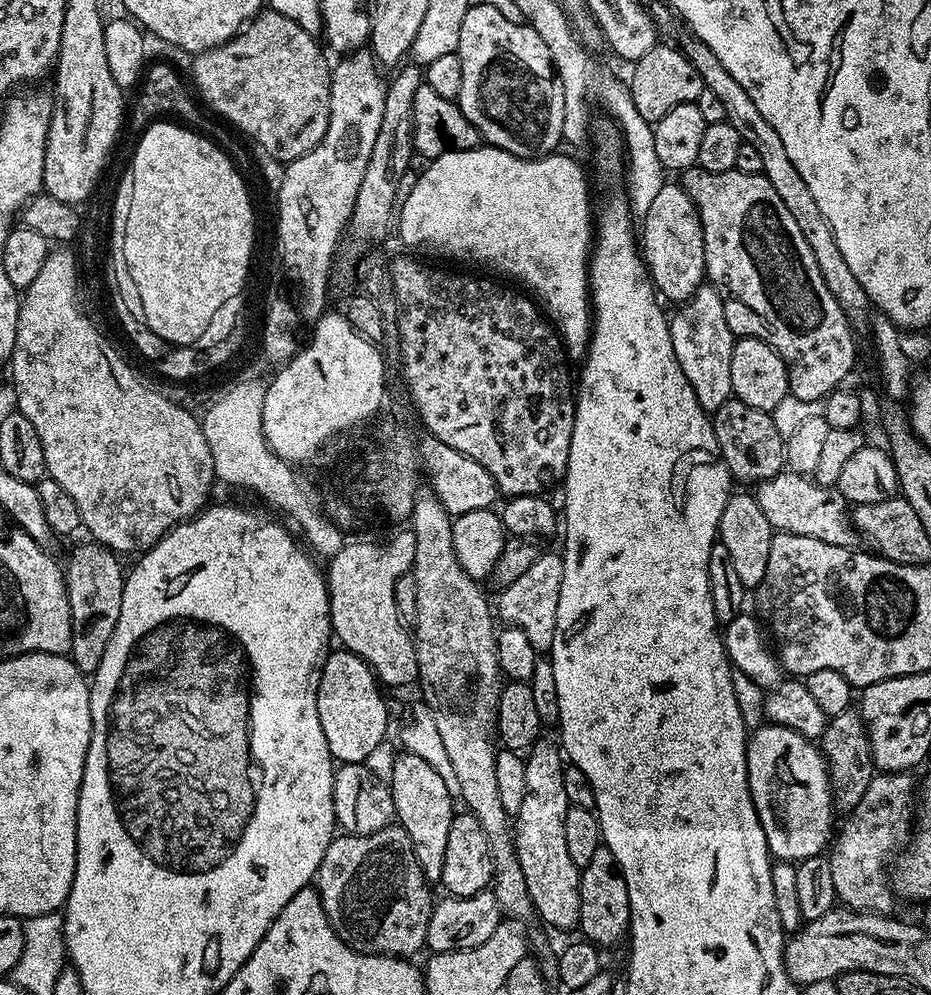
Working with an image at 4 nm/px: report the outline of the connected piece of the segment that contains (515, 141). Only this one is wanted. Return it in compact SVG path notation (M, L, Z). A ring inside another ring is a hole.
M474 6L466 10L456 51L462 58L462 94L458 101L462 114L480 131L481 141L493 148L501 148L518 158L533 160L539 156L551 156L562 144L562 124L566 114L566 102L562 94L562 82L556 77L550 50L542 38L527 22L510 22L492 6Z

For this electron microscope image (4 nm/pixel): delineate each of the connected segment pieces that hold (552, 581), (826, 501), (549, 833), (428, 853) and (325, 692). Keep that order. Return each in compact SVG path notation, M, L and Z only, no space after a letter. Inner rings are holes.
M552 552L540 554L531 561L532 564L525 572L520 572L508 585L504 588L504 593L500 596L500 608L498 604L498 616L504 619L505 625L522 630L522 634L526 634L526 638L530 638L530 642L534 646L534 650L538 654L544 654L549 651L554 642L554 630L558 626L558 594L562 590L562 570L564 569L563 555Z
M785 470L774 478L759 481L754 495L758 506L762 506L762 514L766 514L766 522L770 522L776 532L818 538L822 542L830 542L830 546L857 547L858 533L852 523L848 499L836 487L824 488L815 479Z
M541 738L527 753L524 761L526 798L522 810L514 817L514 843L522 874L526 874L526 890L530 890L535 915L541 916L552 928L575 929L580 923L581 869L570 862L570 850L566 850L566 810L570 807L562 782L566 764L561 749L553 744Z
M401 751L393 763L390 779L395 819L410 834L414 858L422 866L422 874L430 882L439 881L442 862L446 862L446 841L450 835L450 822L454 815L454 795L446 788L441 775L417 754Z
M329 651L318 682L318 722L326 734L333 761L340 764L363 764L367 755L386 740L388 732L388 704L371 665L354 652Z

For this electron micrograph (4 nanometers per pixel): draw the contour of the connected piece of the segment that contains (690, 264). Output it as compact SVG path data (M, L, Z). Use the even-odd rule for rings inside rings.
M664 183L662 190L658 190L654 202L650 202L650 210L642 214L642 220L642 255L644 263L648 265L652 285L665 301L689 300L706 280L702 222L698 218L698 210L690 194L686 194L686 190L679 183Z

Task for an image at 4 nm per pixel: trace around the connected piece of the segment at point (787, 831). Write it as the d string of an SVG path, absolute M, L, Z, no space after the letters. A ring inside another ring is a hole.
M765 722L749 735L746 770L748 789L756 807L758 822L762 822L762 830L768 839L769 853L780 862L799 862L811 856L821 855L829 847L834 836L834 793L828 762L819 747L786 726Z

